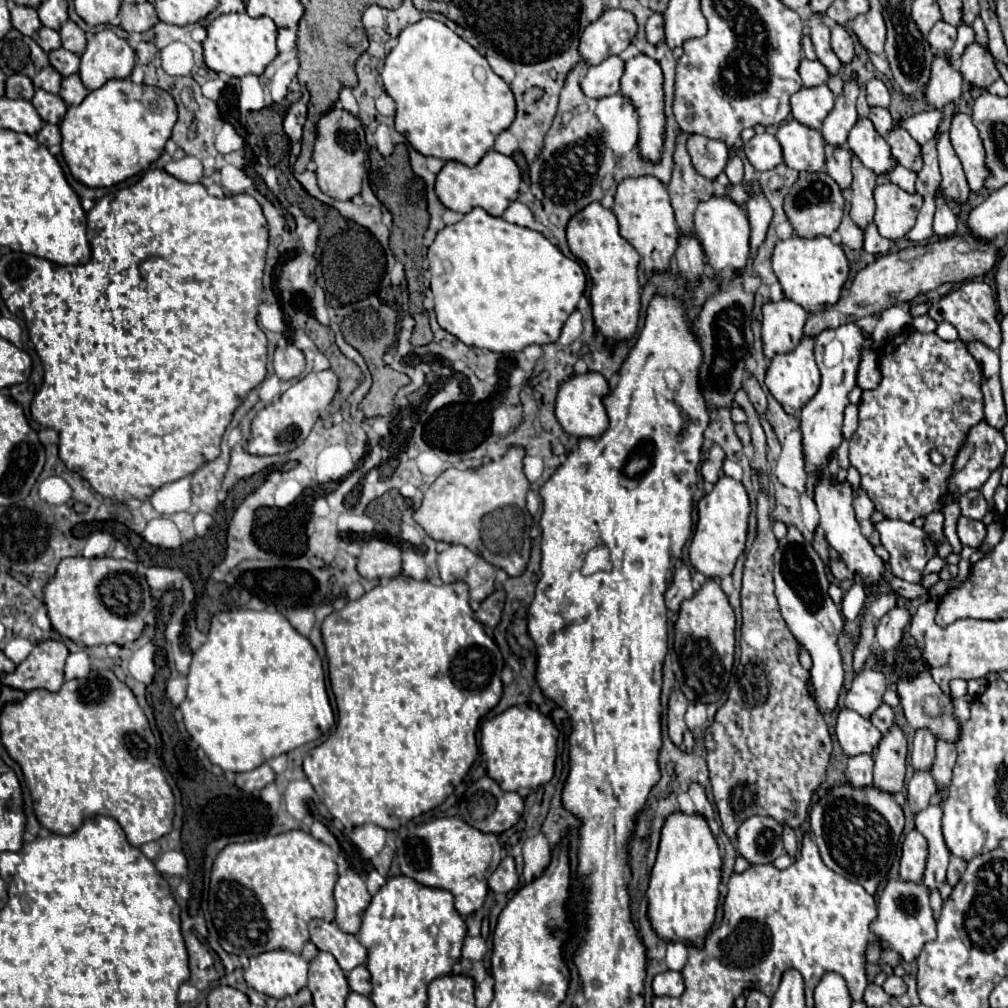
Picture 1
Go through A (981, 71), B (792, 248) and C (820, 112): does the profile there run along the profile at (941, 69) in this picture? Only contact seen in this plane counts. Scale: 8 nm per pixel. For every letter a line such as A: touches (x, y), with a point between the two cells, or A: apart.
A: touches (960, 72)
B: apart
C: apart

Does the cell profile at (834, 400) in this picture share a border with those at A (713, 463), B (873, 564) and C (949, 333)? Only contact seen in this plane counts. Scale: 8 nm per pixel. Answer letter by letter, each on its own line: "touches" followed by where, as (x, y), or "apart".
A: apart
B: touches (817, 483)
C: apart

